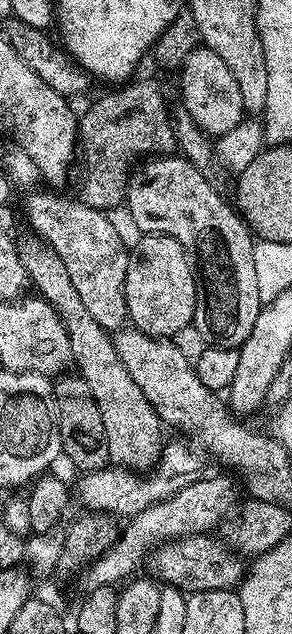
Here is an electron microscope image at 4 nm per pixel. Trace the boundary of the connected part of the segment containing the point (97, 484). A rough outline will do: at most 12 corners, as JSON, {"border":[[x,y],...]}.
{"border":[[166,441],[149,471],[82,475],[88,511],[119,518],[168,500],[200,475],[187,444]]}

